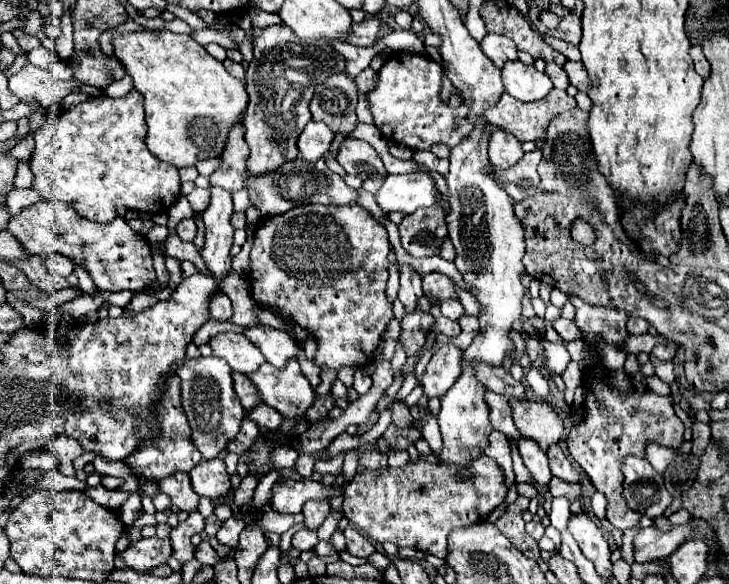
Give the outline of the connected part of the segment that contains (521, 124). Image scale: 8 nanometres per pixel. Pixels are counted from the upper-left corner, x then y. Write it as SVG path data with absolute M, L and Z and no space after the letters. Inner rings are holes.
M553 88L544 100L536 100L536 102L528 102L528 104L518 102L508 92L504 92L500 102L494 108L490 108L488 112L484 112L484 119L490 124L498 126L500 130L512 132L520 142L528 142L528 140L538 142L538 140L544 140L544 134L546 134L546 128L548 128L552 116L558 116L560 112L572 110L572 108L576 108L576 100L572 96L568 96L564 90L556 90L556 88Z

